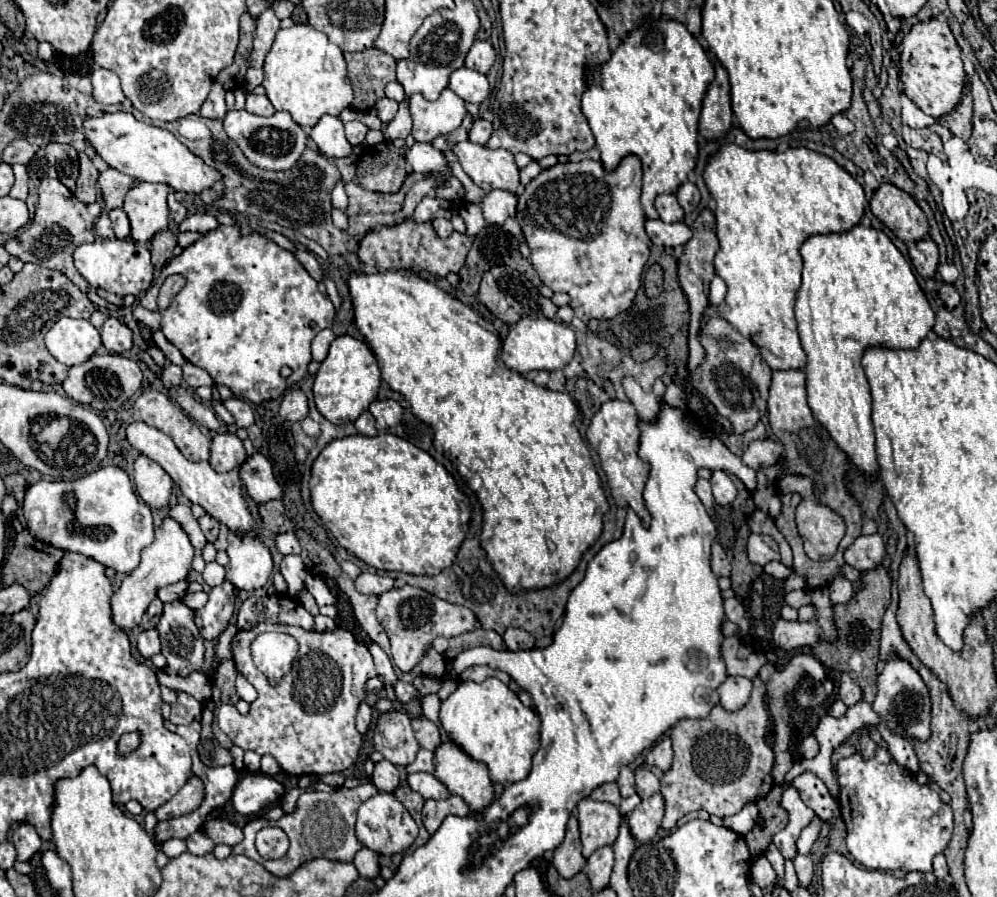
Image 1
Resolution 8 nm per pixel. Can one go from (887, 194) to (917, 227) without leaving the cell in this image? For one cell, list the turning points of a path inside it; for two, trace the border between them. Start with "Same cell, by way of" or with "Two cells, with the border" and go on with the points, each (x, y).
Same cell, by way of (910, 223)

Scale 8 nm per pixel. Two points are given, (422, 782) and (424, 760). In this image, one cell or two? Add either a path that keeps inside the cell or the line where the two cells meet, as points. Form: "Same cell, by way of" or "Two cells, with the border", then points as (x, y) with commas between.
Two cells, with the border (408, 775), (420, 772), (433, 773)

